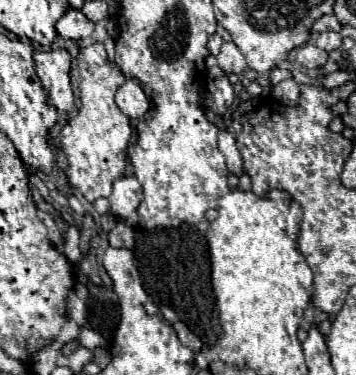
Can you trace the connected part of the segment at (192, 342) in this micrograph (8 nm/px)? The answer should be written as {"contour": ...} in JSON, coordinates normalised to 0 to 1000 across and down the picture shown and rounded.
{"contour":[[[492,861],[486,877],[492,877],[492,888],[497,888],[497,899],[503,899],[503,909],[508,909],[514,920],[525,920],[525,925],[542,931],[542,936],[559,936],[559,931],[565,931],[570,915],[520,872],[520,861]]]}

